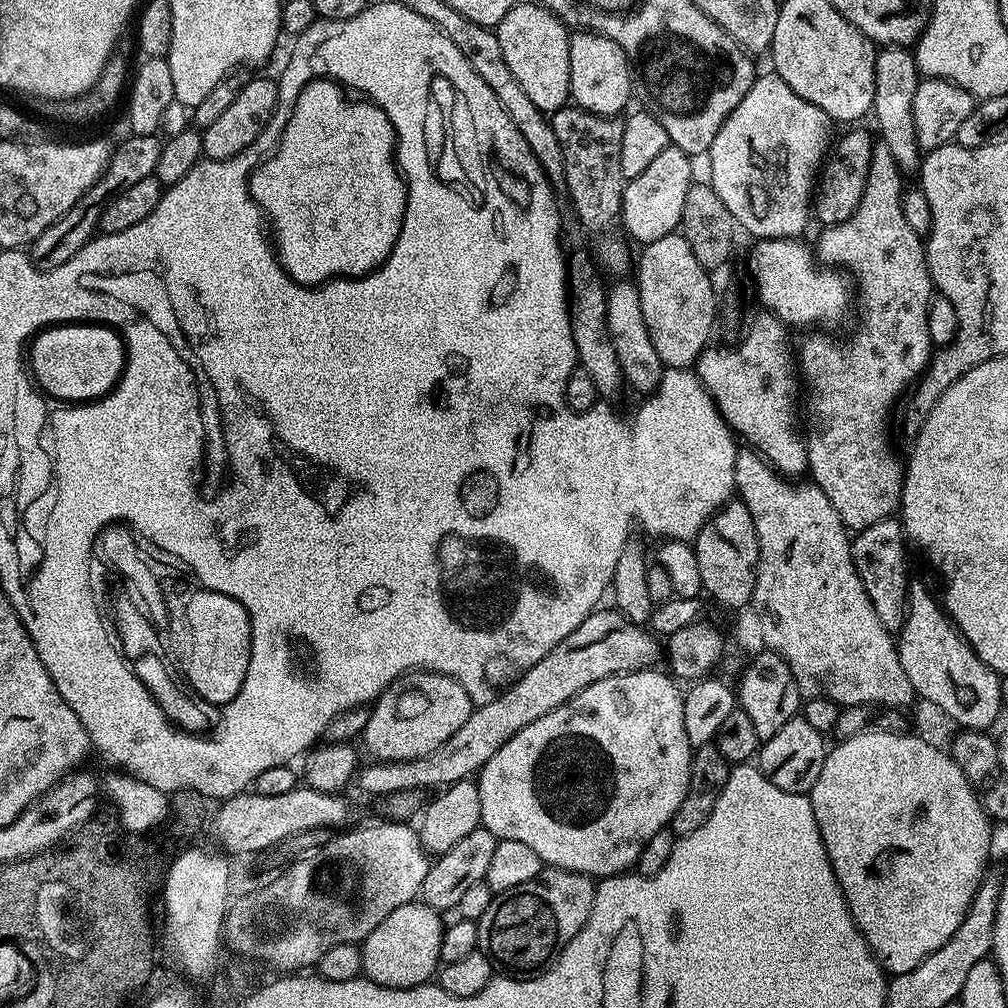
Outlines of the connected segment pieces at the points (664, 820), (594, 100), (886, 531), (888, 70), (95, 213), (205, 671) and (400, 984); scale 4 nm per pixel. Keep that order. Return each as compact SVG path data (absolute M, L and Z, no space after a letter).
M650 667L643 668L641 672L623 672L617 676L602 678L586 686L586 690L574 694L574 698L570 698L562 706L550 710L550 714L542 714L542 718L530 722L530 726L518 730L518 734L514 734L514 738L505 742L498 754L494 754L494 758L490 758L490 762L486 762L486 766L478 773L482 798L482 827L490 830L490 834L494 834L497 840L523 842L525 846L530 846L530 850L534 850L534 854L538 854L538 858L545 865L553 868L565 868L593 878L627 873L642 854L642 846L646 846L646 842L650 842L650 838L654 838L658 830L671 825L678 806L682 806L682 798L688 796L692 773L694 745L690 738L686 738L686 722L682 719L684 692L667 671L656 671L655 667Z
M587 30L573 31L569 35L568 45L570 46L568 91L571 103L577 108L599 116L619 117L629 107L628 99L633 99L634 96L632 66L622 46L618 46L618 42L602 34Z
M889 518L874 522L874 526L855 533L851 542L854 566L862 578L862 586L866 586L866 594L870 598L870 606L874 606L874 614L878 614L878 622L882 622L882 626L886 626L889 632L899 633L904 625L910 583L908 564L904 561L906 537L901 521Z
M889 44L876 53L874 62L874 102L871 115L876 116L875 131L879 139L890 146L894 162L898 162L901 173L915 173L922 159L922 149L914 134L914 90L918 90L922 77L916 65L916 53L902 44Z
M125 135L126 138L119 145L113 147L112 157L106 166L103 176L54 226L42 230L40 237L30 246L32 263L38 268L57 268L62 262L70 262L82 246L86 246L93 236L97 235L100 228L100 219L110 202L114 202L122 194L122 190L130 190L134 182L142 182L142 178L153 175L158 166L158 154L162 154L162 140L159 135L134 136Z
M198 594L188 606L188 618L194 630L194 654L192 660L184 660L176 678L194 682L210 700L228 700L236 692L250 658L251 628L245 607L218 594Z
M423 902L403 904L394 914L386 914L362 942L360 966L363 975L371 983L387 988L413 988L429 983L441 967L440 951L446 924L440 921L440 916L437 909Z

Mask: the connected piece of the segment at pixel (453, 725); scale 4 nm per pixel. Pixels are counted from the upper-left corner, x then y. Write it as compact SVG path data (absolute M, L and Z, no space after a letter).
M405 672L384 689L371 705L370 722L362 743L377 761L410 760L438 750L462 722L470 718L474 705L459 680L442 672Z

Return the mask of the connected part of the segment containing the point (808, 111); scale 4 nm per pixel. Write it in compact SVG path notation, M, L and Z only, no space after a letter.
M757 75L750 90L746 90L746 98L738 102L718 134L714 134L714 142L706 153L707 179L743 231L745 228L756 240L794 240L805 235L804 227L814 204L814 185L830 151L832 128L834 121L818 106L794 94L781 76Z

